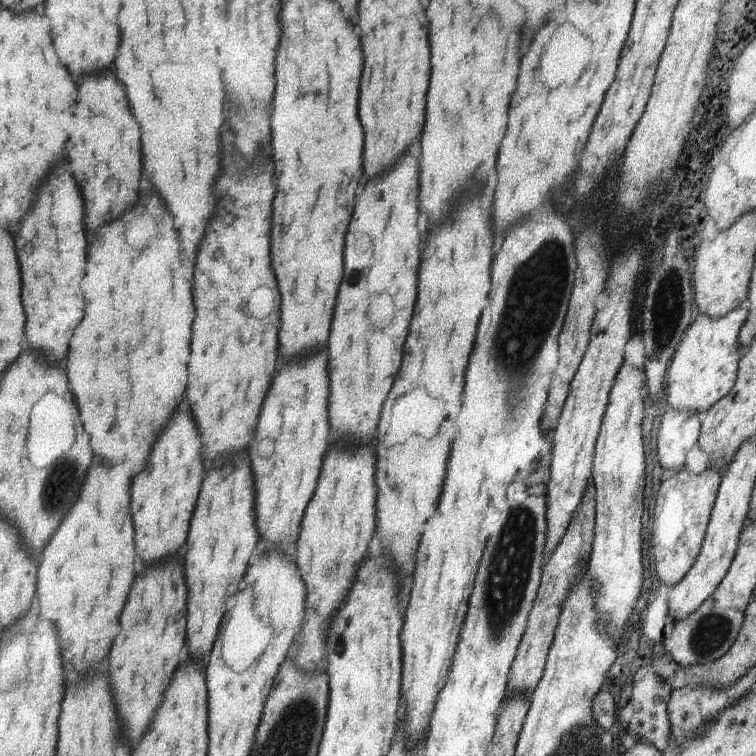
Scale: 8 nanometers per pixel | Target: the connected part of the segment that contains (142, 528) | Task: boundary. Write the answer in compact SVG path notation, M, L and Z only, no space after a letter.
M181 408L179 414L171 418L171 426L167 426L167 430L163 430L159 436L151 458L147 460L147 468L135 478L133 484L131 504L137 528L137 546L145 564L153 564L163 556L171 556L179 548L184 551L190 532L189 522L198 505L206 473L199 426L191 410Z

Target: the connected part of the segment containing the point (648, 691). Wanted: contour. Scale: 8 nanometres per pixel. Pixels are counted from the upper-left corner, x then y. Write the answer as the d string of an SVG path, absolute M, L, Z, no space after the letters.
M651 664L642 665L632 679L632 694L629 701L629 725L627 731L635 738L651 744L657 751L665 749L670 736L670 725L666 705L672 689L669 684L653 671Z

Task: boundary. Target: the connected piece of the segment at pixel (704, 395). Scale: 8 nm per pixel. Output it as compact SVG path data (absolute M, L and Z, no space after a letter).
M741 305L728 311L723 317L713 319L701 314L693 320L693 323L683 332L681 341L678 343L667 368L667 388L664 398L667 400L666 406L701 414L723 398L725 394L728 394L735 383L736 369L744 351L743 347L738 344L738 333L747 319L747 314L747 306Z

